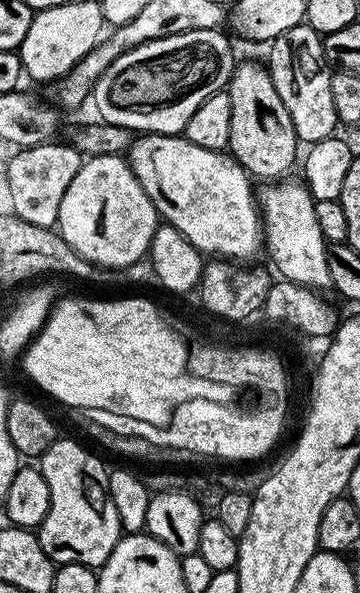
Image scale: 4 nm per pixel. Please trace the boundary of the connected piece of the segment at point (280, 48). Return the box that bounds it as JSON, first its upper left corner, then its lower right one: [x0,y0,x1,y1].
[266,23,338,143]

